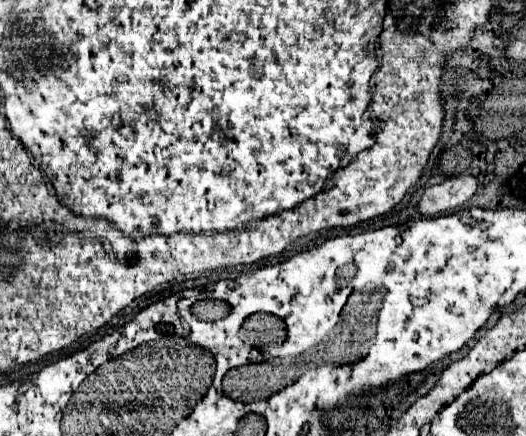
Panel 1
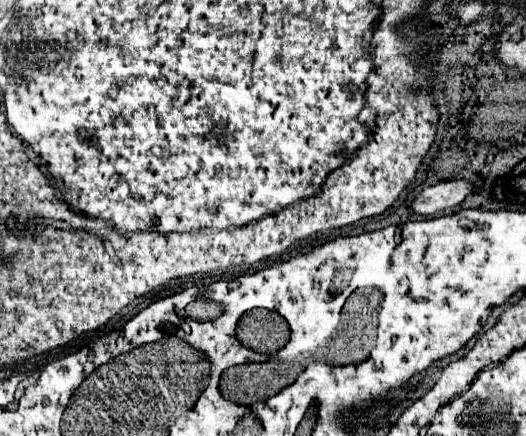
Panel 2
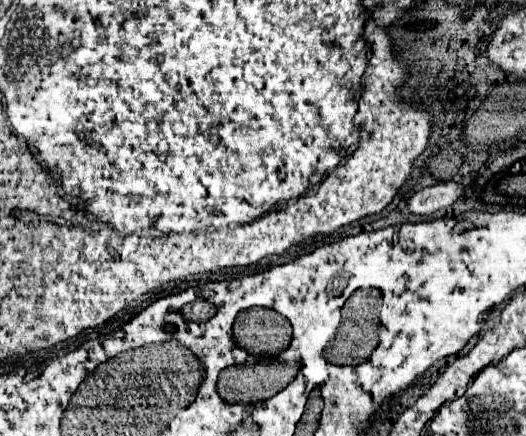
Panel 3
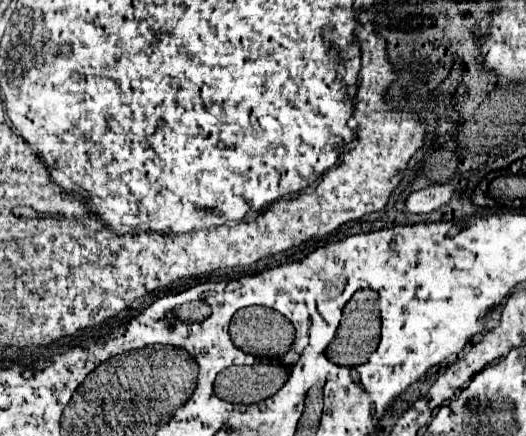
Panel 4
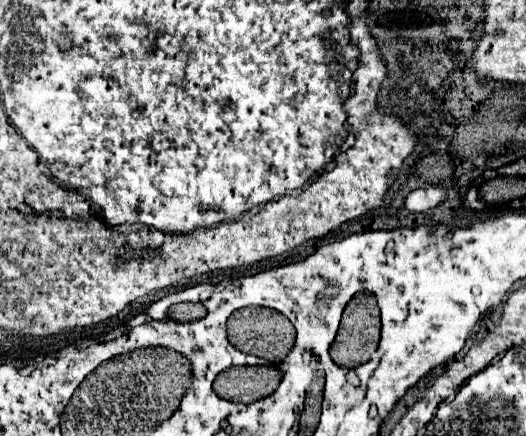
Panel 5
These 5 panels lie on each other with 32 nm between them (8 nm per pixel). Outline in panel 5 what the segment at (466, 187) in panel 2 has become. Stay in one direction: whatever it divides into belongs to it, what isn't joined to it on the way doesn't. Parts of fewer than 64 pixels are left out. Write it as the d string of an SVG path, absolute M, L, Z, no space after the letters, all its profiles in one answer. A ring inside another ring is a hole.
M428 186L424 190L414 190L408 194L406 198L406 208L410 212L428 212L432 208L436 208L440 202L444 202L448 198L446 190L440 186Z

